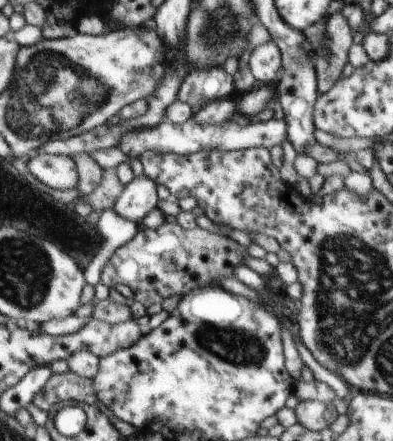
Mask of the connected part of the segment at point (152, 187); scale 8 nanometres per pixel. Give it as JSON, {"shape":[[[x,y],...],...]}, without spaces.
{"shape":[[[144,174],[126,187],[114,209],[130,221],[140,223],[158,208],[161,197],[158,181]]]}

